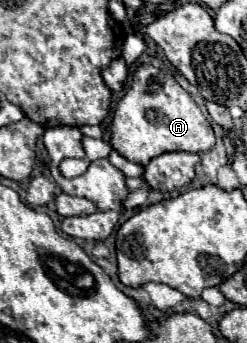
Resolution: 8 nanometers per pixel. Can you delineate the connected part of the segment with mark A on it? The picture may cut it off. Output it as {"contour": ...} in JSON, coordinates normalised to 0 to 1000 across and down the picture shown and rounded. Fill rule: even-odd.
{"contour":[[[583,187],[551,204],[526,262],[478,297],[445,362],[445,397],[453,431],[510,466],[567,484],[591,484],[615,461],[664,443],[834,443],[866,426],[858,367],[777,280],[704,233],[688,210]]]}

